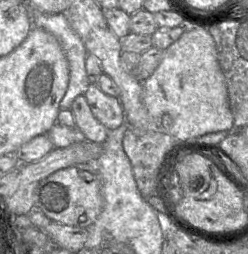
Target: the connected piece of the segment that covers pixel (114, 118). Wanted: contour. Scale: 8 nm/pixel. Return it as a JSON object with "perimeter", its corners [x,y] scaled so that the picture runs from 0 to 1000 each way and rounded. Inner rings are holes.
{"perimeter":[[[363,331],[339,378],[379,461],[431,512],[460,512],[500,484],[500,433],[480,386],[423,370],[387,331]]]}

